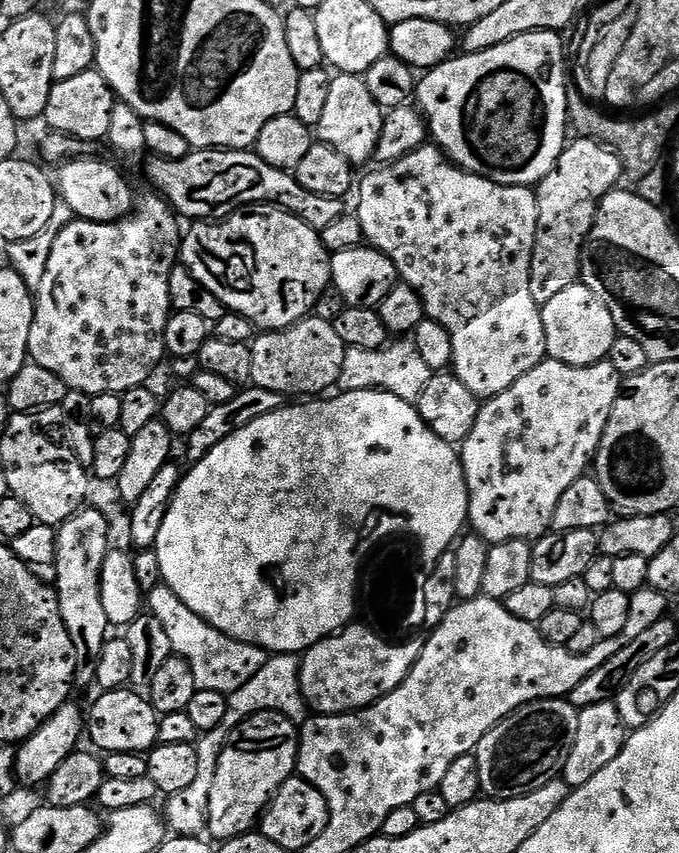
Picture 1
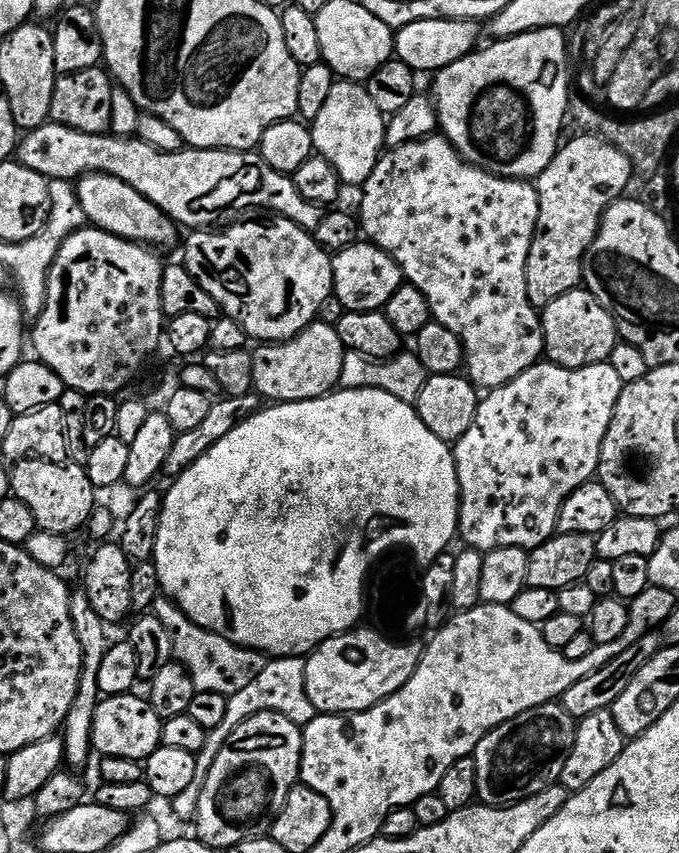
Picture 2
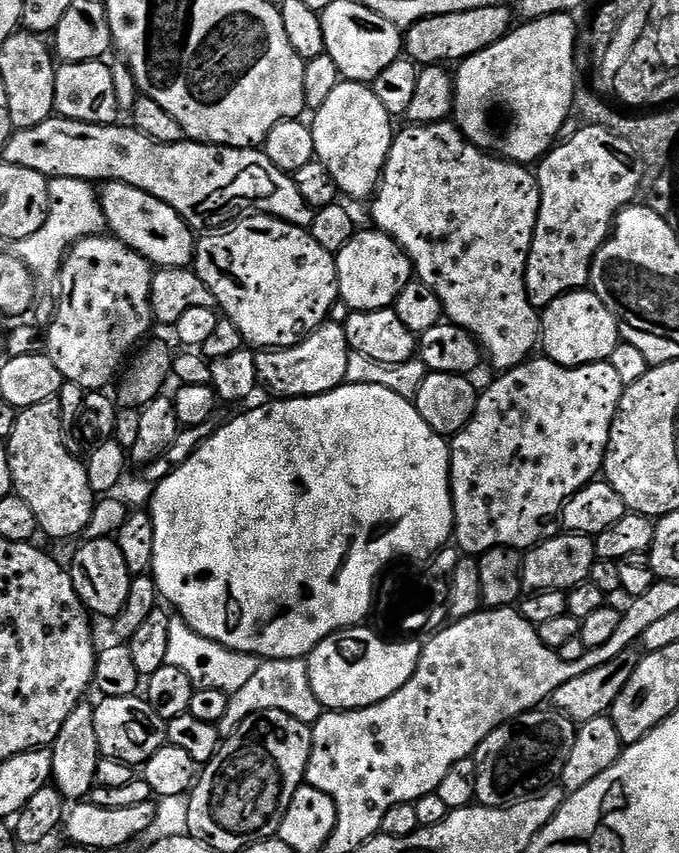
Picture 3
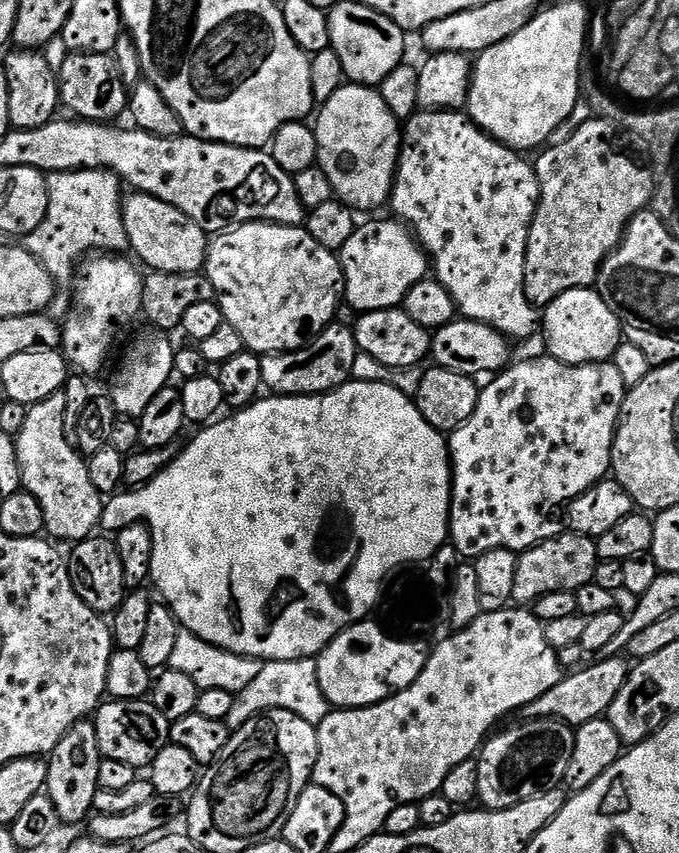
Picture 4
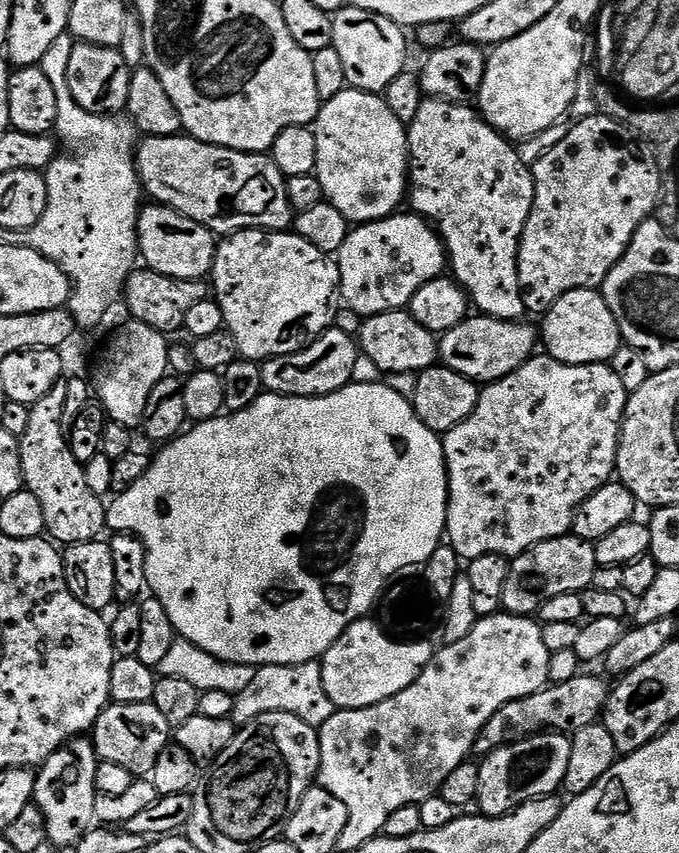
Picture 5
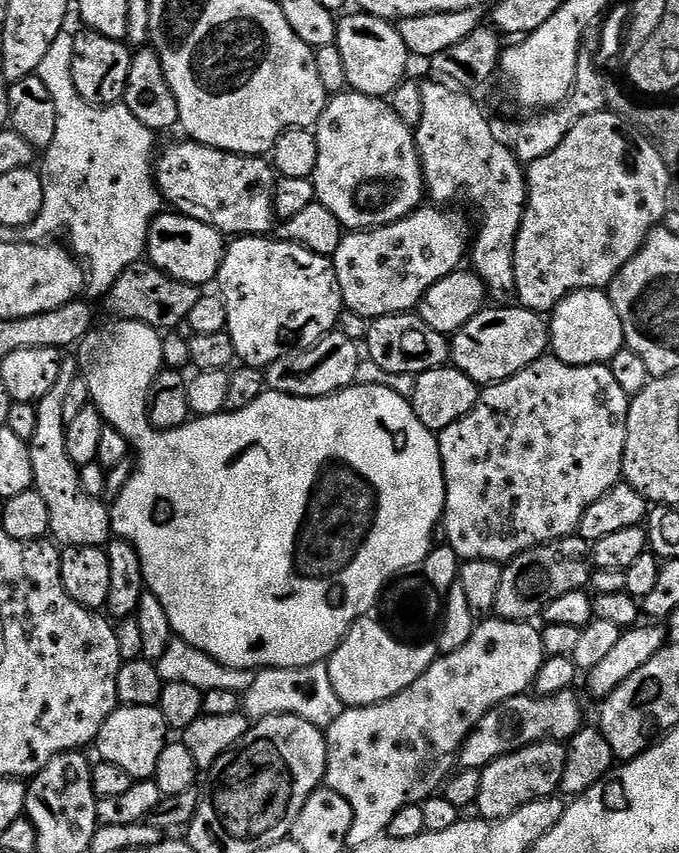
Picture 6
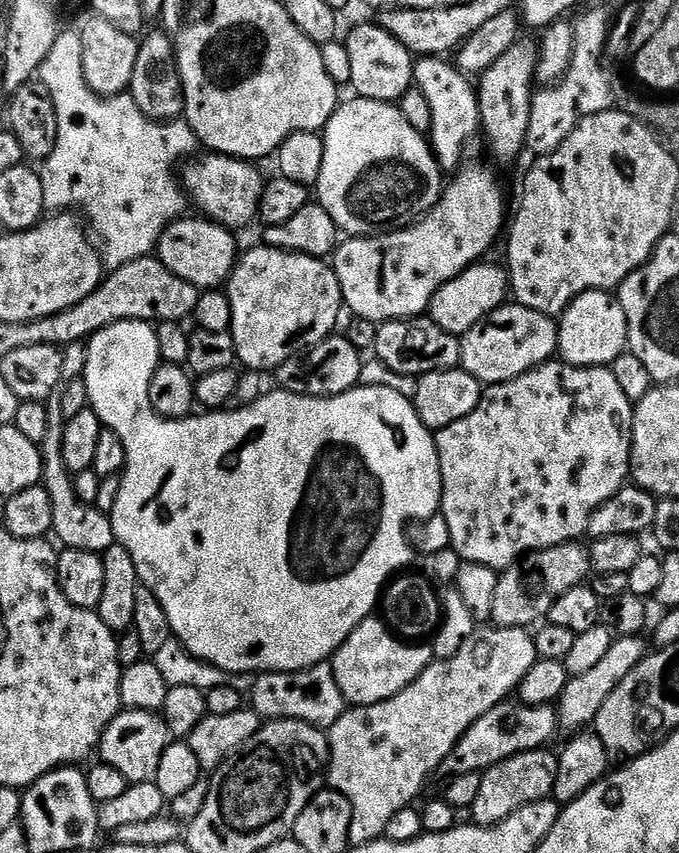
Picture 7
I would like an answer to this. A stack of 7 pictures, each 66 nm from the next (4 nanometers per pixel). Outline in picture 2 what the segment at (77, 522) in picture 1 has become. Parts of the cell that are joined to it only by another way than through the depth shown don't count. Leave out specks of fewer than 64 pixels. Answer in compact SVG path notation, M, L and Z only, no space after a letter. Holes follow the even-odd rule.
M76 594L72 597L72 621L74 622L74 634L78 634L78 646L82 646L82 658L84 659L84 672L78 682L78 694L74 698L74 706L70 706L70 714L66 714L62 729L64 742L64 759L73 769L80 768L88 760L88 755L93 755L92 727L94 726L94 714L100 705L102 693L98 686L98 669L102 666L102 658L106 658L106 650L110 643L109 629L102 618L94 614L87 596Z

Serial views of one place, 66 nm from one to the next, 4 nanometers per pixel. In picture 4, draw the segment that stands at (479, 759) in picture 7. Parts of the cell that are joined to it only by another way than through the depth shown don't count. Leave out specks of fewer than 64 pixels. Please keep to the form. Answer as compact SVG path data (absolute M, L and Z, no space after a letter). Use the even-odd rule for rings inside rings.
M623 655L610 656L601 661L601 664L589 663L565 675L558 682L558 686L554 686L554 690L546 690L542 698L527 704L522 710L523 715L530 720L560 720L569 726L579 726L601 719L614 702L614 698L618 698L618 690L622 690L630 671L629 661Z

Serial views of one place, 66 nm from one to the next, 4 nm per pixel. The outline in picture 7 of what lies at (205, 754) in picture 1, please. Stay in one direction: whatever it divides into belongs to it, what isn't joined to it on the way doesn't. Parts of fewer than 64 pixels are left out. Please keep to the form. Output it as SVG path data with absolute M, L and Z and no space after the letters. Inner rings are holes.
M331 663L315 664L297 672L266 672L253 679L250 689L250 707L265 721L301 720L310 726L327 730L342 718L346 701L334 678Z

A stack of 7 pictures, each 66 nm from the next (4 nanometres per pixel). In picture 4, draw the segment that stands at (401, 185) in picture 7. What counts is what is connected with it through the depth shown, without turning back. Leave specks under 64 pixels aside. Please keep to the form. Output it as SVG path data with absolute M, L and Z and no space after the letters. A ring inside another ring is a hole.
M345 83L334 98L319 105L315 120L316 159L326 178L330 178L335 199L357 213L372 212L383 204L385 207L392 198L402 124L394 114L390 114L379 91L367 84Z

